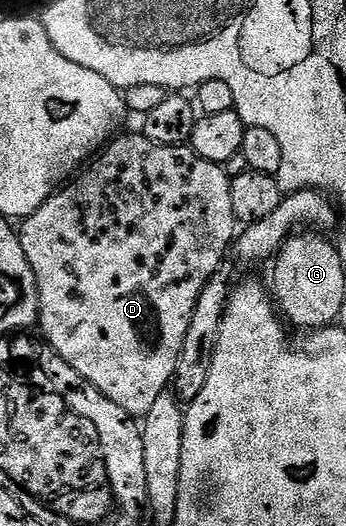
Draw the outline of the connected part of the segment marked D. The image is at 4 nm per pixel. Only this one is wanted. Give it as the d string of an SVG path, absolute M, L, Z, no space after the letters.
M140 133L124 135L114 138L96 156L95 162L88 170L78 174L68 185L62 186L34 215L24 220L20 224L19 234L23 253L27 253L27 261L35 273L37 317L39 328L41 327L42 333L45 334L42 335L44 342L48 343L59 357L63 357L63 361L67 361L71 369L75 369L90 385L99 389L99 393L115 401L119 409L126 411L130 417L144 417L147 409L155 405L159 393L166 391L172 384L173 376L177 374L179 357L187 341L187 329L191 325L195 305L209 280L220 272L217 270L220 269L225 254L228 251L230 254L239 234L239 224L231 209L231 175L230 172L225 172L228 170L222 164L199 157L188 145L164 147L147 141Z

